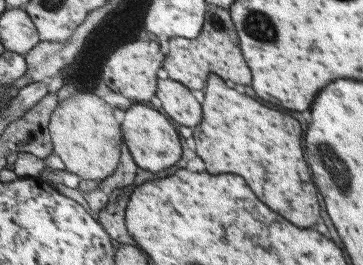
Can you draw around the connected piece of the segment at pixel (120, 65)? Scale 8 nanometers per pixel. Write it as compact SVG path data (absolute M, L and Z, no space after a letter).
M140 38L113 51L105 61L103 81L111 88L113 94L121 94L133 101L150 102L157 94L157 72L161 72L159 68L164 66L165 61L165 52L161 52L161 46L157 41Z

